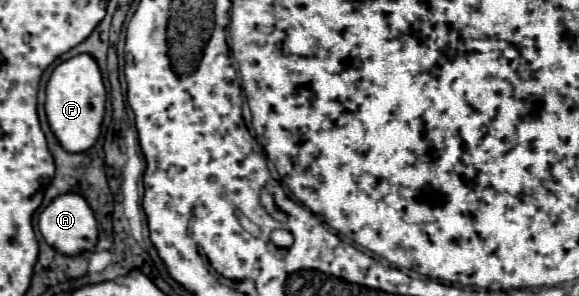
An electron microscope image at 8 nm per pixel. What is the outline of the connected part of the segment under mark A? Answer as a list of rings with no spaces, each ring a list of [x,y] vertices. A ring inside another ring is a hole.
[[[66,193],[56,197],[42,213],[40,213],[40,221],[38,221],[40,233],[46,239],[46,243],[56,249],[60,255],[80,255],[84,251],[92,251],[98,243],[98,223],[96,217],[92,213],[92,209],[88,207],[86,199],[78,193]]]

